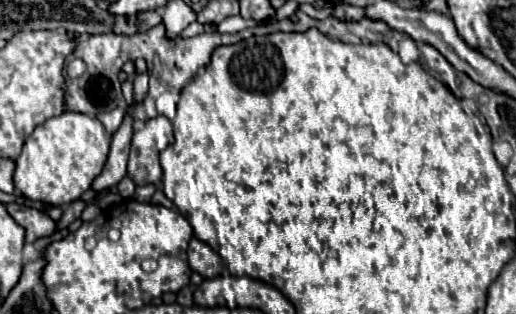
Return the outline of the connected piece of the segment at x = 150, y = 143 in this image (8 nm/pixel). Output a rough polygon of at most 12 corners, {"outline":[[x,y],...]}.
{"outline":[[166,116],[146,120],[130,146],[128,176],[146,166],[146,182],[158,184],[162,168],[158,154],[172,142]]}

